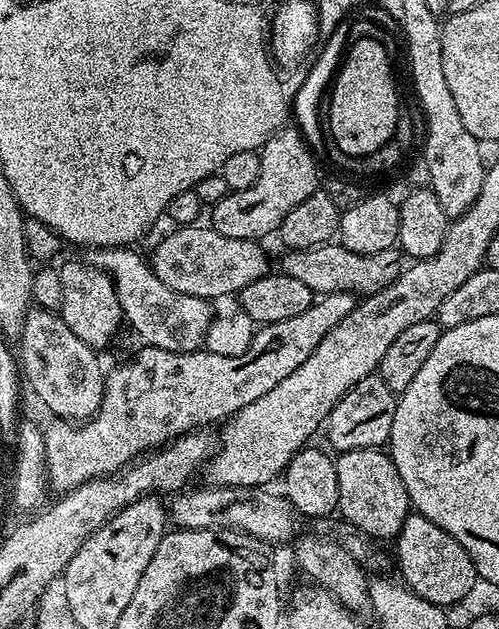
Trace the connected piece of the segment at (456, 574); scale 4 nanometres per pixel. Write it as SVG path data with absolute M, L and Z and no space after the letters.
M411 513L403 521L403 529L399 529L395 540L397 546L397 567L401 570L400 582L413 591L423 601L431 601L446 609L452 608L452 603L465 599L473 591L473 586L479 583L477 567L471 561L467 549L451 537L435 521L427 521L427 517Z

